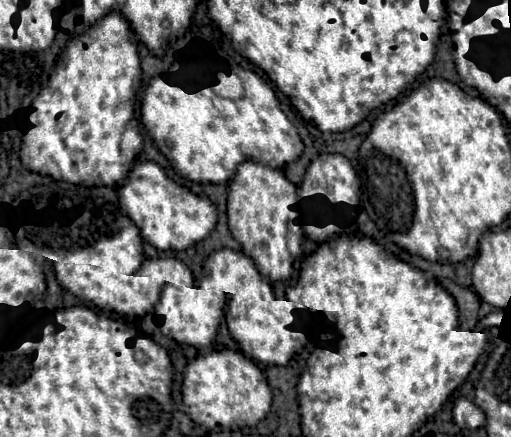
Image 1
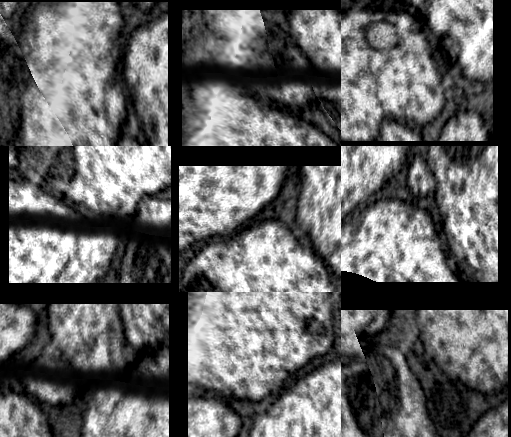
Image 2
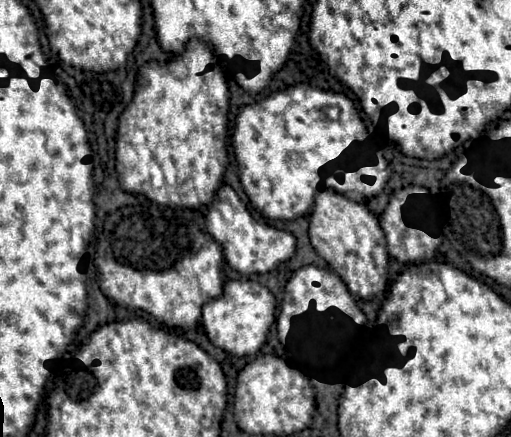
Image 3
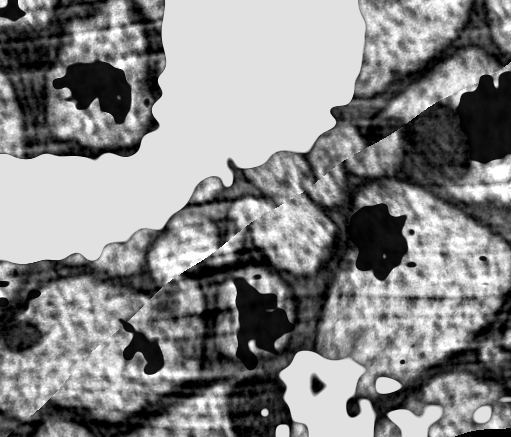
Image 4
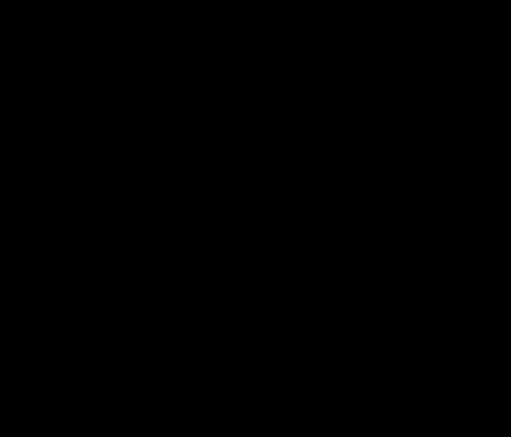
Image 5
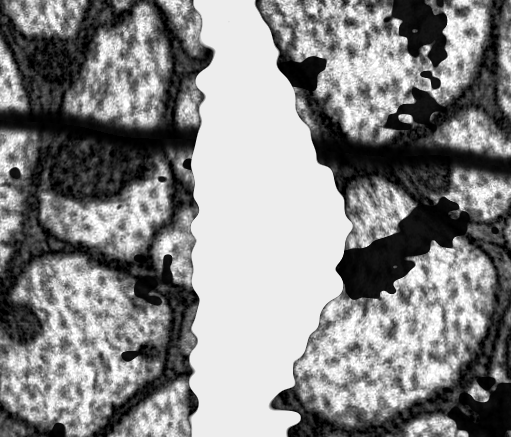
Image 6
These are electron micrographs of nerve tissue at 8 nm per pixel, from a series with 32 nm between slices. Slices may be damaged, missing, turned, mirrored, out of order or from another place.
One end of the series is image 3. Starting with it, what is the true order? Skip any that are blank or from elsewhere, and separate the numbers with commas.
3, 4, 6, 2, 1

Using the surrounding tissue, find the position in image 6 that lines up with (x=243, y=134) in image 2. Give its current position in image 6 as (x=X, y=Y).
(x=69, y=288)

